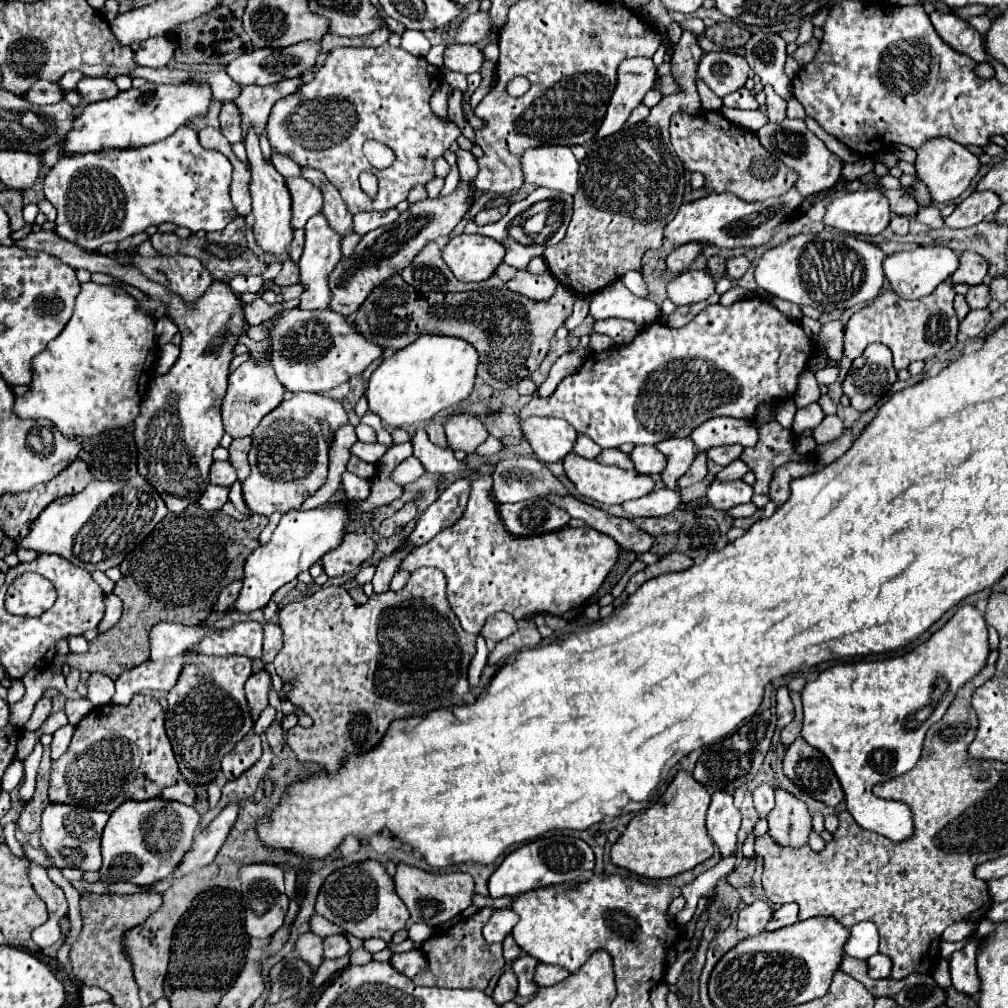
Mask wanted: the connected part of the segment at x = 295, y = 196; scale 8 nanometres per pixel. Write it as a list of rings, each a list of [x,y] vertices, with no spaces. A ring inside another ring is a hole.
[[[289,177],[287,189],[291,195],[291,211],[293,211],[291,225],[293,229],[303,229],[307,219],[311,219],[315,213],[321,211],[323,205],[321,191],[303,177]]]

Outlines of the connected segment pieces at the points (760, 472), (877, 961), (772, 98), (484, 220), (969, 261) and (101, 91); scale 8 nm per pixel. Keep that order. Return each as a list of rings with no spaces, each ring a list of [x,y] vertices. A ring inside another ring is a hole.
[[[777,421],[765,423],[759,427],[759,441],[753,447],[747,447],[741,455],[741,459],[751,467],[757,481],[753,485],[755,493],[769,493],[769,483],[773,479],[773,473],[777,467],[781,467],[787,461],[815,461],[815,455],[803,457],[795,453],[793,449],[795,435],[781,427]]]
[[[875,953],[867,959],[869,963],[869,975],[871,979],[885,979],[891,975],[891,959],[883,953]]]
[[[771,85],[765,87],[767,93],[767,115],[771,119],[771,123],[781,123],[785,121],[785,109],[787,109],[787,101],[781,99]]]
[[[501,205],[501,207],[493,207],[493,209],[483,209],[475,215],[475,223],[477,225],[489,225],[489,223],[495,223],[499,221],[505,213],[509,211],[509,205]]]
[[[971,251],[961,253],[959,257],[959,267],[957,271],[949,277],[953,285],[965,283],[965,285],[979,285],[987,281],[987,261],[981,255],[975,255]]]
[[[83,77],[77,83],[77,91],[79,91],[83,103],[87,103],[87,105],[111,99],[119,93],[117,85],[111,79],[103,79],[103,77]]]

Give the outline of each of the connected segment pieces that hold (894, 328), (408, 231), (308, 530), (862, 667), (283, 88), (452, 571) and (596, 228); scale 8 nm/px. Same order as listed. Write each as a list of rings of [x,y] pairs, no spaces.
[[[943,281],[931,295],[921,297],[917,301],[905,301],[893,291],[885,291],[873,303],[865,305],[863,309],[855,311],[845,327],[845,341],[843,353],[849,359],[855,359],[863,353],[869,343],[883,343],[893,353],[893,367],[907,369],[911,361],[929,359],[941,355],[957,343],[957,329],[959,321],[953,311],[953,297],[955,289],[949,281]]]
[[[459,183],[455,193],[447,197],[435,197],[435,199],[423,199],[415,203],[415,217],[407,209],[401,213],[401,217],[395,223],[383,225],[379,229],[373,229],[371,233],[363,235],[359,245],[355,247],[355,255],[349,259],[341,259],[339,265],[329,275],[329,287],[333,293],[331,299],[331,311],[341,315],[351,315],[361,307],[361,303],[367,299],[367,295],[379,287],[383,281],[393,277],[395,273],[401,273],[405,267],[411,265],[415,255],[429,243],[437,241],[439,237],[447,237],[457,223],[467,215],[469,211],[469,197],[473,195],[473,183]]]
[[[345,501],[331,503],[319,509],[309,511],[291,511],[285,513],[267,545],[257,547],[245,561],[245,579],[243,589],[239,593],[239,599],[235,603],[237,611],[251,613],[255,609],[263,609],[271,595],[283,587],[285,583],[293,581],[301,571],[307,571],[311,565],[315,565],[325,553],[339,547],[347,525],[353,521],[353,513],[347,509]]]
[[[961,605],[955,615],[925,641],[925,649],[921,645],[901,657],[833,665],[821,671],[815,681],[809,681],[803,687],[801,737],[829,759],[845,791],[847,811],[853,815],[859,827],[879,833],[891,841],[903,841],[913,835],[913,819],[909,807],[899,801],[885,801],[875,797],[871,793],[871,787],[879,781],[889,781],[915,767],[927,729],[945,715],[951,701],[955,699],[957,689],[985,667],[987,655],[987,623],[983,615],[973,605]]]
[[[283,79],[275,85],[247,85],[239,93],[239,97],[233,101],[237,109],[241,111],[241,129],[243,129],[243,141],[249,129],[255,129],[257,137],[261,137],[269,111],[277,99],[287,97],[295,89],[301,87],[301,79]]]
[[[417,431],[413,435],[413,455],[421,461],[421,465],[425,467],[427,473],[446,475],[463,471],[465,477],[473,479],[473,489],[471,489],[469,503],[467,503],[463,517],[453,527],[441,531],[435,539],[431,539],[431,543],[425,543],[423,547],[413,549],[401,561],[401,569],[405,569],[405,571],[415,571],[419,567],[437,567],[445,573],[449,605],[451,605],[453,613],[457,615],[457,619],[461,621],[461,627],[467,633],[479,635],[487,617],[491,617],[497,611],[505,611],[505,613],[513,615],[515,619],[523,619],[525,615],[537,615],[537,613],[563,615],[565,611],[569,611],[577,605],[583,605],[583,601],[587,601],[591,595],[595,595],[595,591],[601,587],[603,579],[615,565],[619,545],[609,535],[599,533],[597,529],[591,529],[591,527],[579,527],[579,529],[565,527],[561,531],[551,533],[551,539],[513,537],[509,531],[505,531],[505,527],[499,519],[499,513],[497,513],[497,505],[491,499],[491,477],[489,475],[481,477],[473,469],[463,469],[465,465],[453,457],[453,451],[449,447],[441,449],[441,447],[433,445],[425,431]]]
[[[683,31],[679,45],[673,51],[671,75],[679,85],[677,95],[663,95],[663,99],[651,107],[651,115],[633,127],[623,127],[619,135],[609,135],[605,139],[593,141],[587,149],[587,157],[579,163],[579,191],[575,193],[575,213],[569,223],[567,235],[561,243],[547,247],[543,257],[549,271],[559,283],[567,283],[579,295],[591,295],[599,289],[619,281],[627,271],[641,269],[641,257],[647,249],[659,249],[663,241],[665,225],[677,215],[681,207],[681,195],[685,189],[683,165],[673,153],[669,143],[669,119],[675,111],[687,111],[695,115],[701,111],[701,101],[697,93],[697,65],[703,57],[703,49],[697,45],[697,37],[689,31]]]

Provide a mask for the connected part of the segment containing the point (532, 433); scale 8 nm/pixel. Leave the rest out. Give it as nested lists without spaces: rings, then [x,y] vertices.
[[[531,417],[521,423],[521,431],[543,463],[561,461],[577,441],[577,431],[567,421],[553,417]]]

